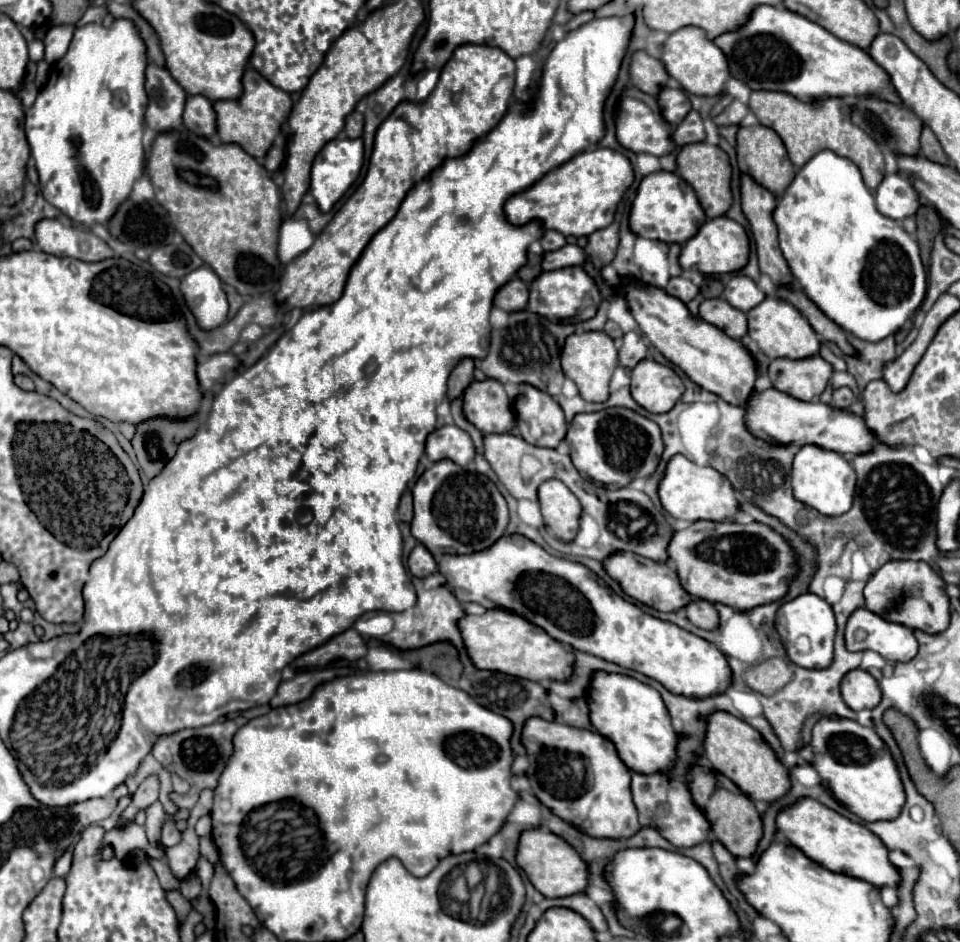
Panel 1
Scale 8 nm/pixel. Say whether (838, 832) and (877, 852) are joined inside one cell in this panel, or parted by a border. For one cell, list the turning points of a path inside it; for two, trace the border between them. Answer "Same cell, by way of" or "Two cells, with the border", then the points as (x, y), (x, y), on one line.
Same cell, by way of (861, 853)

